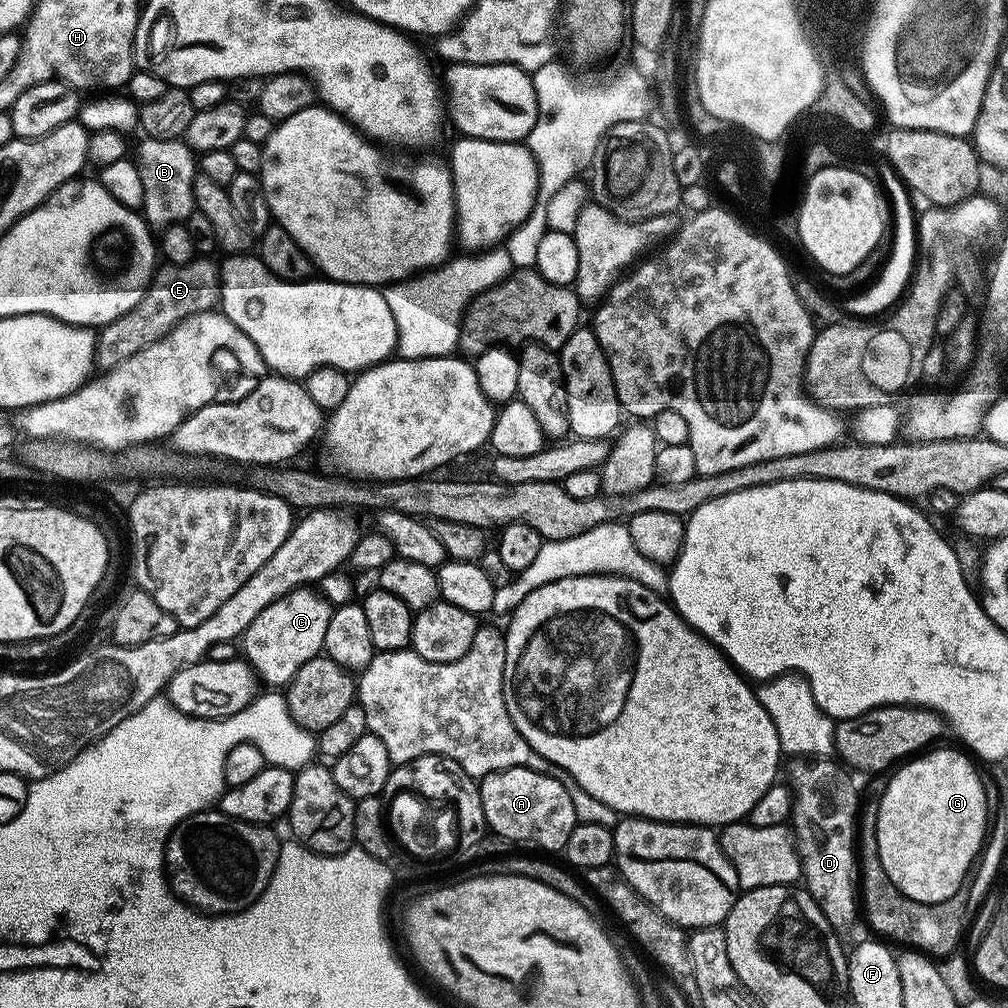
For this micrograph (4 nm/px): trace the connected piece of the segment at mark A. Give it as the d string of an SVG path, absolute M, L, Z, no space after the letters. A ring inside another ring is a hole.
M507 768L479 777L478 783L484 824L495 835L513 842L529 840L545 848L540 850L548 854L563 853L570 839L570 830L574 830L578 821L574 814L574 802L570 802L570 794L566 794L566 786L562 786L558 778L529 768Z

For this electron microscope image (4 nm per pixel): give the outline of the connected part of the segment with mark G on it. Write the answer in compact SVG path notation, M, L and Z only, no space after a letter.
M940 747L901 763L887 777L878 806L876 837L878 850L884 853L884 868L916 900L953 896L969 879L990 828L981 773L972 765L973 757L959 747Z

